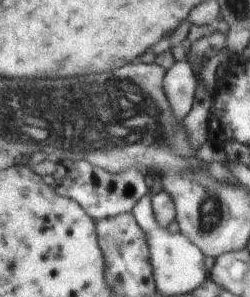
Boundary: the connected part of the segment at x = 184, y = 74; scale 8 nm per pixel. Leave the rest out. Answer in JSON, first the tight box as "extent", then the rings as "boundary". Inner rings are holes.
{"extent":[164,61,199,124],"boundary":[[[177,61],[164,80],[165,94],[169,99],[175,118],[183,124],[185,117],[193,110],[199,82],[189,61]]]}

